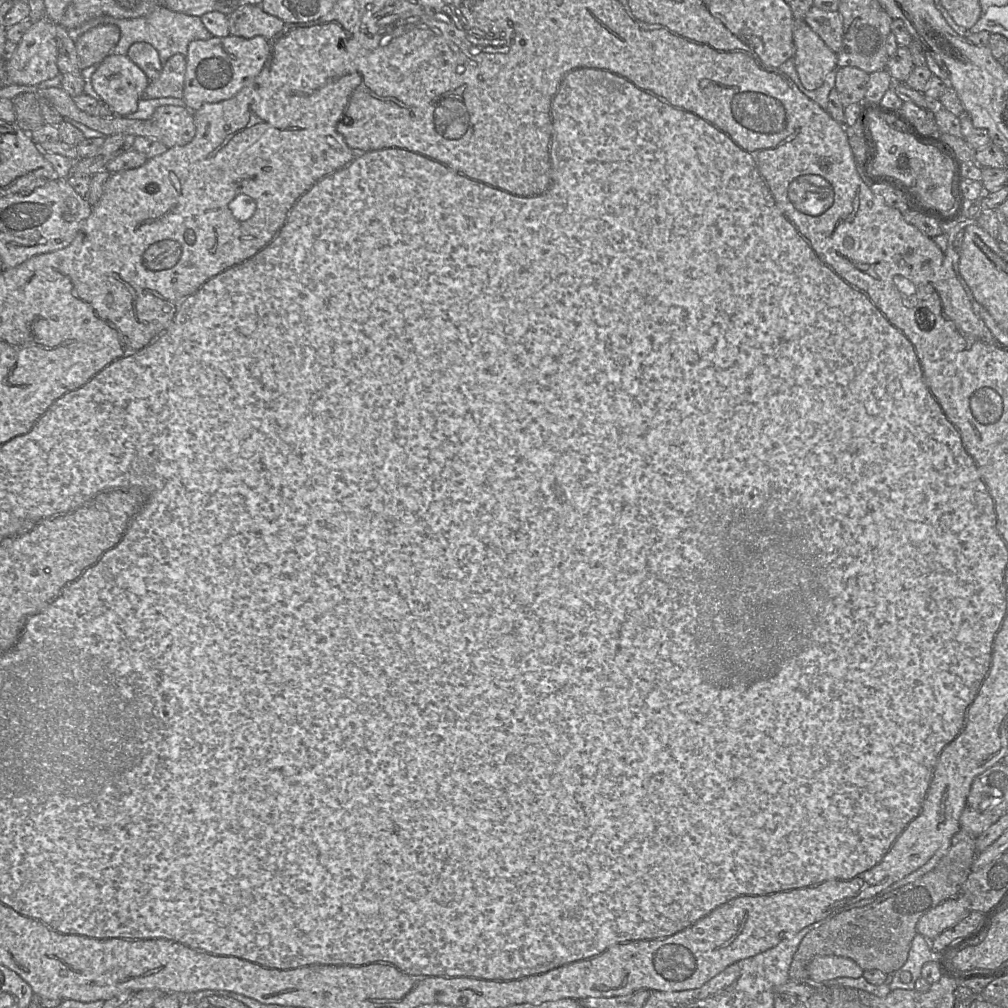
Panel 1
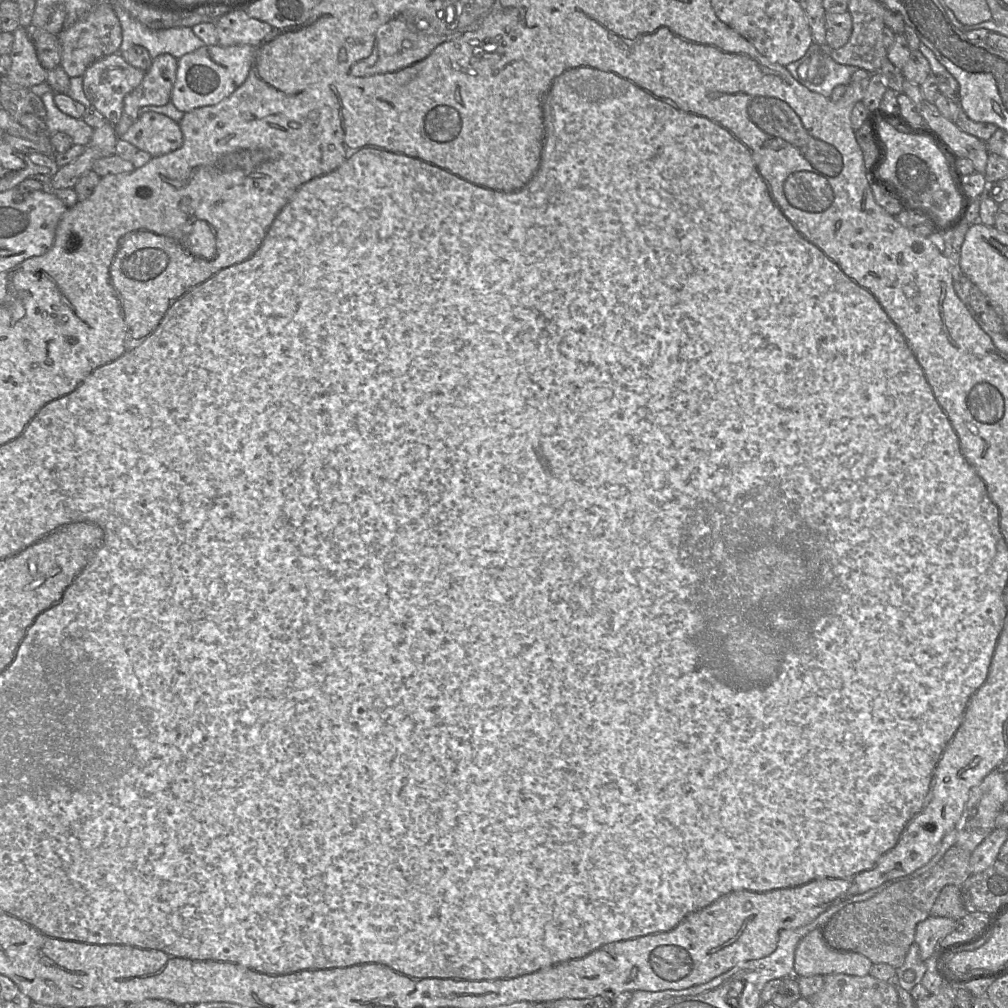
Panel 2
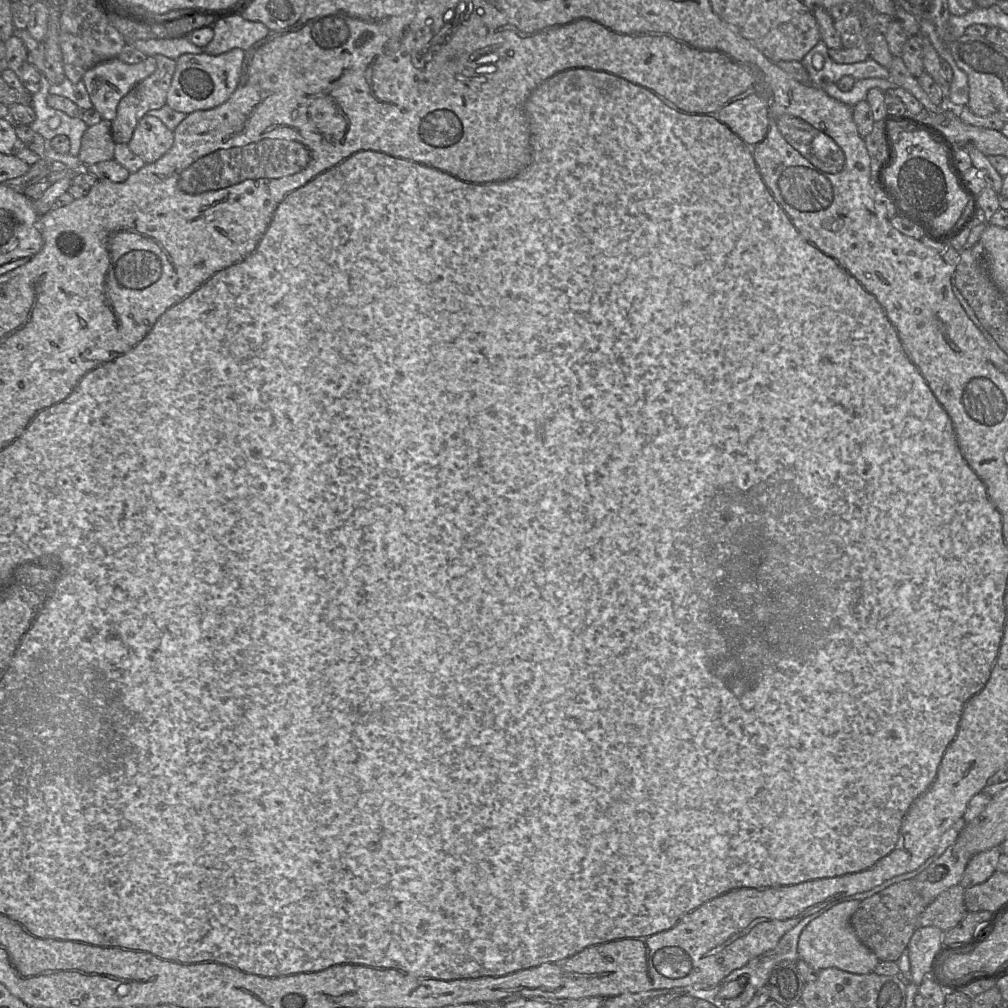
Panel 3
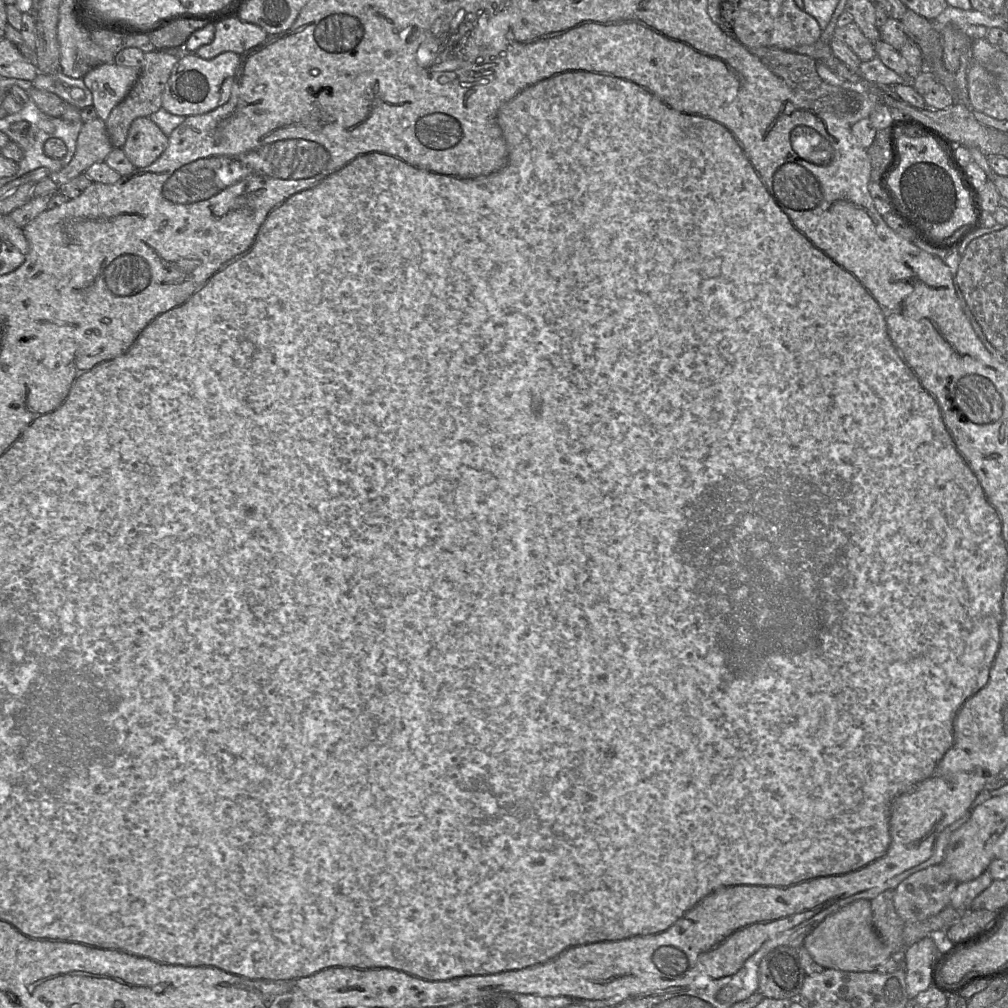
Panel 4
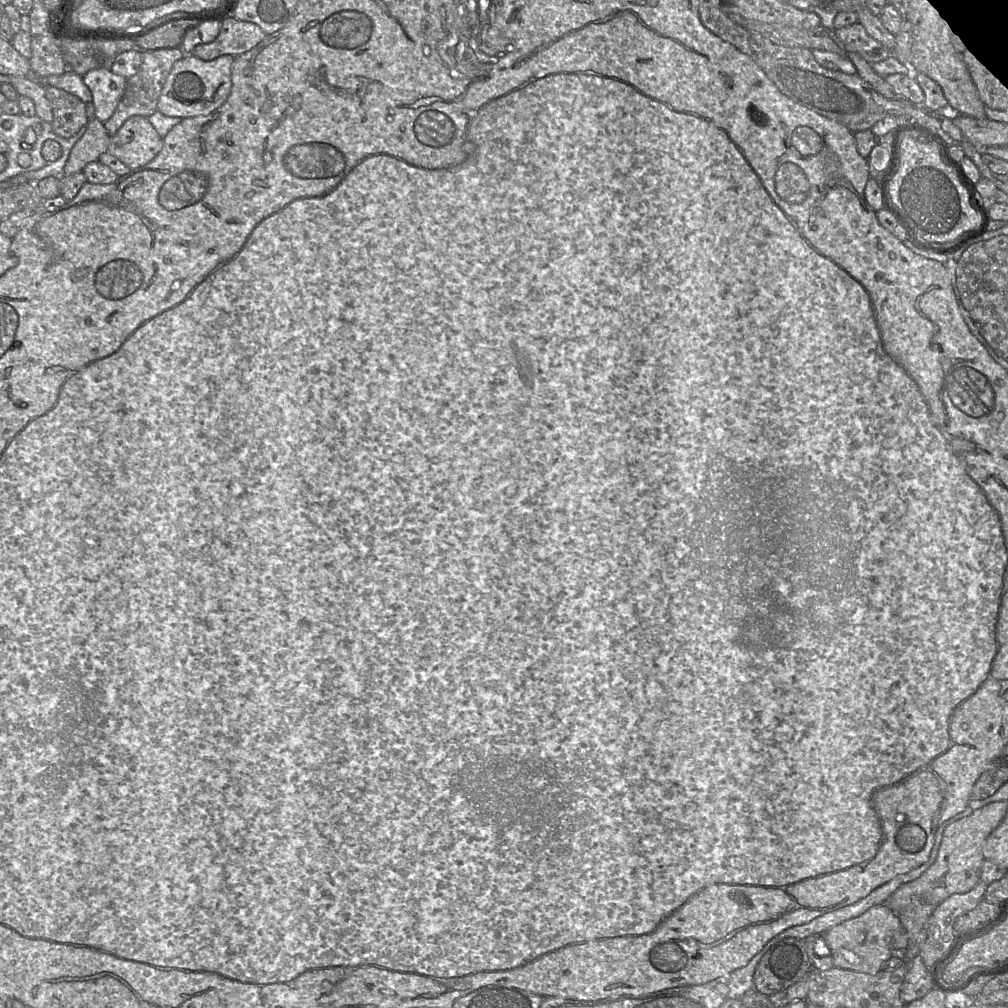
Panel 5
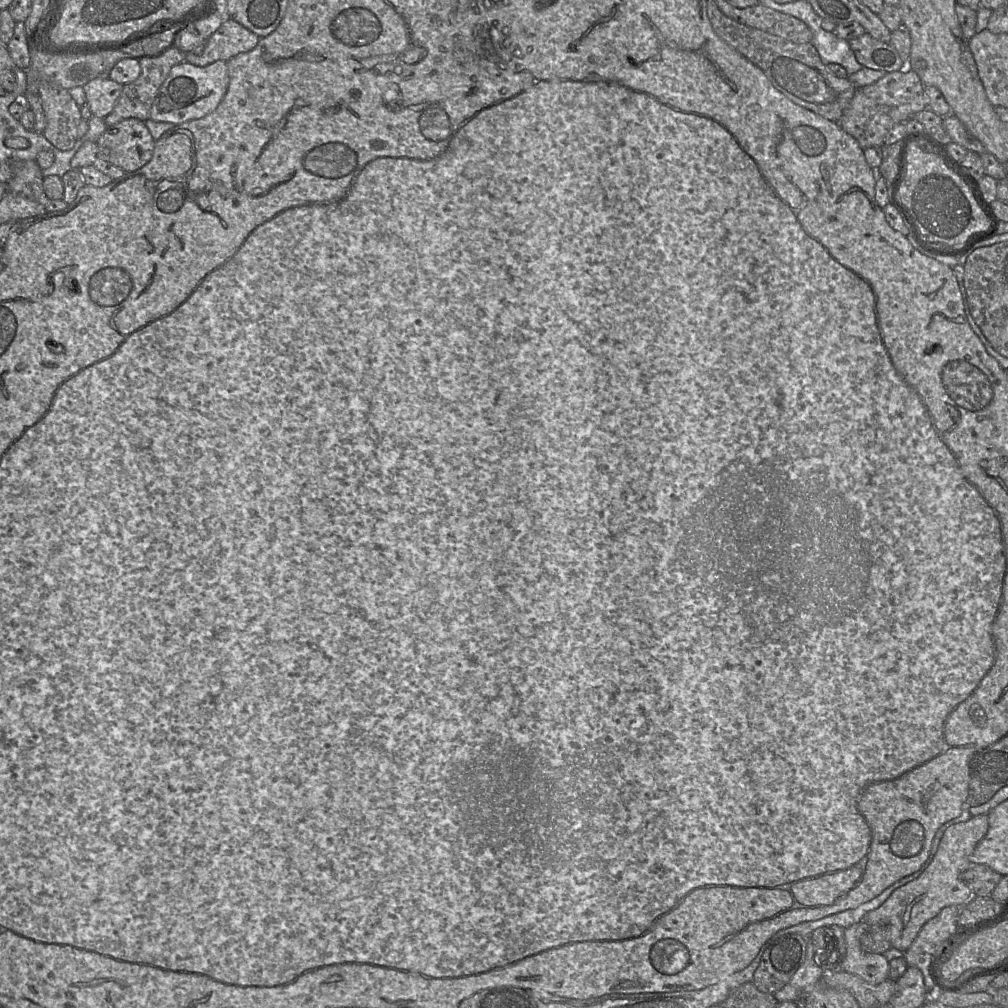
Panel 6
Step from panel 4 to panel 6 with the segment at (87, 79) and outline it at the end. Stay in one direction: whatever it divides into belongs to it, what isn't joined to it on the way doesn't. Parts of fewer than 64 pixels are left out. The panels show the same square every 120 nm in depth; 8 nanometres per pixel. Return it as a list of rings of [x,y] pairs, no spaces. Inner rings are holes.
[[[97,77],[87,82],[83,89],[93,116],[105,118],[113,111],[123,85],[110,78]]]

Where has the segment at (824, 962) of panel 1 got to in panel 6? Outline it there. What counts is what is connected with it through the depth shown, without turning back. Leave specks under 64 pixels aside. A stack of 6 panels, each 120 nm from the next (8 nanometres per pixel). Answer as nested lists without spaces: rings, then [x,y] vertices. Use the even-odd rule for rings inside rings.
[[[864,921],[845,929],[846,953],[839,969],[857,975],[870,984],[879,984],[889,978],[889,961],[883,954],[863,951],[860,939],[868,931]]]

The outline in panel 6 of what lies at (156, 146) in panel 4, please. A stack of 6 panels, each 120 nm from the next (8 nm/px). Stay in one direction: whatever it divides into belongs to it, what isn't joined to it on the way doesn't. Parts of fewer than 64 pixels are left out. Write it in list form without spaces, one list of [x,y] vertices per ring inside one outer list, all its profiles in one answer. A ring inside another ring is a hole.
[[[128,118],[107,127],[97,145],[98,159],[132,173],[151,160],[155,140],[144,121]]]

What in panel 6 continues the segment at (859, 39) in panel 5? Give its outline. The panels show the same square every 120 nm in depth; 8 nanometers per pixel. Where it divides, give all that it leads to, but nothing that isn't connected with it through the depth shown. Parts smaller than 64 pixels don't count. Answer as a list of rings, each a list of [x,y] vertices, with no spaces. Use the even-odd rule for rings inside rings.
[[[868,33],[848,40],[856,60],[863,67],[886,73],[900,71],[903,60],[889,43],[878,41]]]

